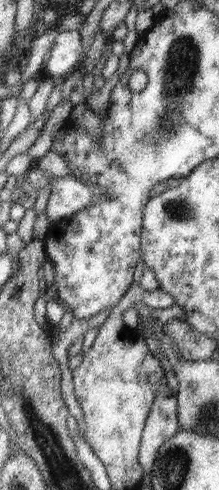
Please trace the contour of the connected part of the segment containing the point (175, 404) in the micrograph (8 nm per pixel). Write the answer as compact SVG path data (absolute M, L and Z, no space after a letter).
M169 385L157 391L140 443L140 463L151 472L160 447L179 430L179 400Z

